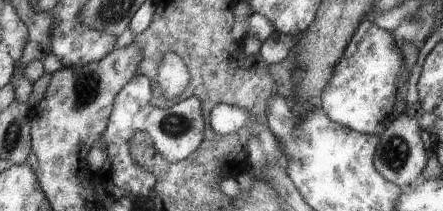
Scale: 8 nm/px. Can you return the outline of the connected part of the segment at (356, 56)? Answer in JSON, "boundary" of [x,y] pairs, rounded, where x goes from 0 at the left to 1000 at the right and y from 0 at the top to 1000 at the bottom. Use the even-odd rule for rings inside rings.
{"boundary":[[[826,85],[806,123],[740,403],[727,422],[725,507],[754,578],[772,583],[772,597],[822,635],[858,645],[901,545],[889,521],[889,455],[907,322],[912,275],[903,256],[892,161],[849,123]]]}

